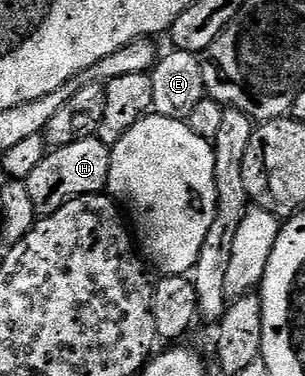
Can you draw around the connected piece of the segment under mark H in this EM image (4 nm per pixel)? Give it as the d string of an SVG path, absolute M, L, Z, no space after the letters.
M97 136L53 147L24 179L26 194L32 196L35 211L45 216L73 198L103 193L108 187L110 152L111 147L104 145Z

